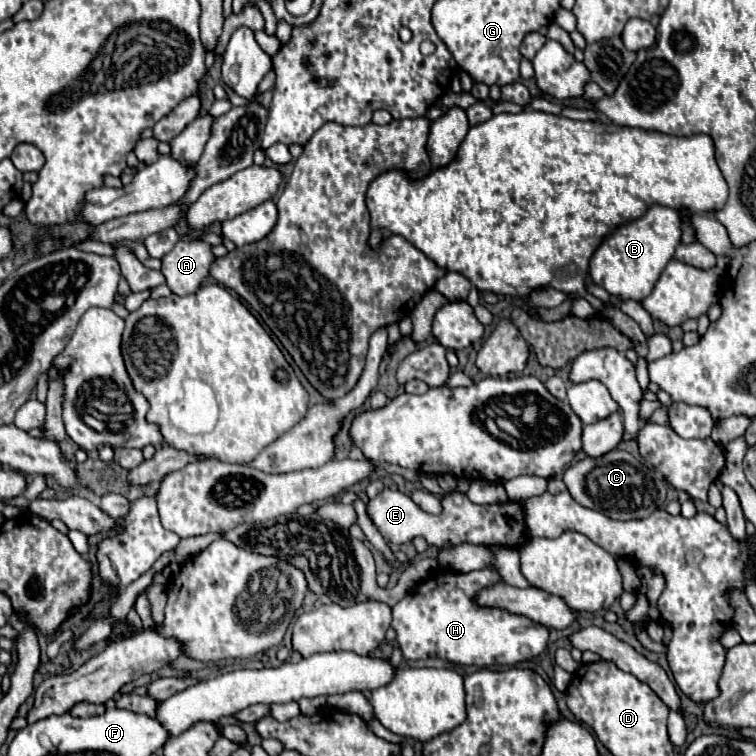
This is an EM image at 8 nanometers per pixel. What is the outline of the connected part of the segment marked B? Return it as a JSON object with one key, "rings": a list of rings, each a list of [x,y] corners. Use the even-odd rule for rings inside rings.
{"rings":[[[655,203],[643,213],[643,217],[619,225],[613,233],[609,233],[603,239],[603,243],[595,249],[589,261],[591,279],[597,285],[603,285],[611,295],[641,301],[651,293],[653,285],[657,283],[661,271],[673,257],[679,243],[681,243],[681,219],[677,211]]]}

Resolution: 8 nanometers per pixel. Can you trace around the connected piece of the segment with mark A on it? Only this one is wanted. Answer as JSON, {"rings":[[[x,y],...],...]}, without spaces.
{"rings":[[[199,239],[191,243],[177,241],[177,245],[161,259],[161,273],[175,295],[189,295],[195,293],[209,275],[213,259],[215,255],[211,253],[209,243]]]}

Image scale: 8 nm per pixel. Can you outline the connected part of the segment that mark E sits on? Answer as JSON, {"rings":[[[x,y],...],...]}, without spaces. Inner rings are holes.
{"rings":[[[383,489],[377,497],[369,499],[367,515],[371,517],[373,525],[379,533],[395,545],[407,543],[413,537],[421,535],[433,547],[449,547],[459,543],[473,543],[473,545],[503,545],[503,547],[519,547],[525,539],[525,525],[523,525],[523,509],[519,503],[497,503],[497,505],[475,505],[463,493],[447,495],[441,499],[443,513],[431,515],[419,509],[411,497],[403,495],[401,491]]]}

